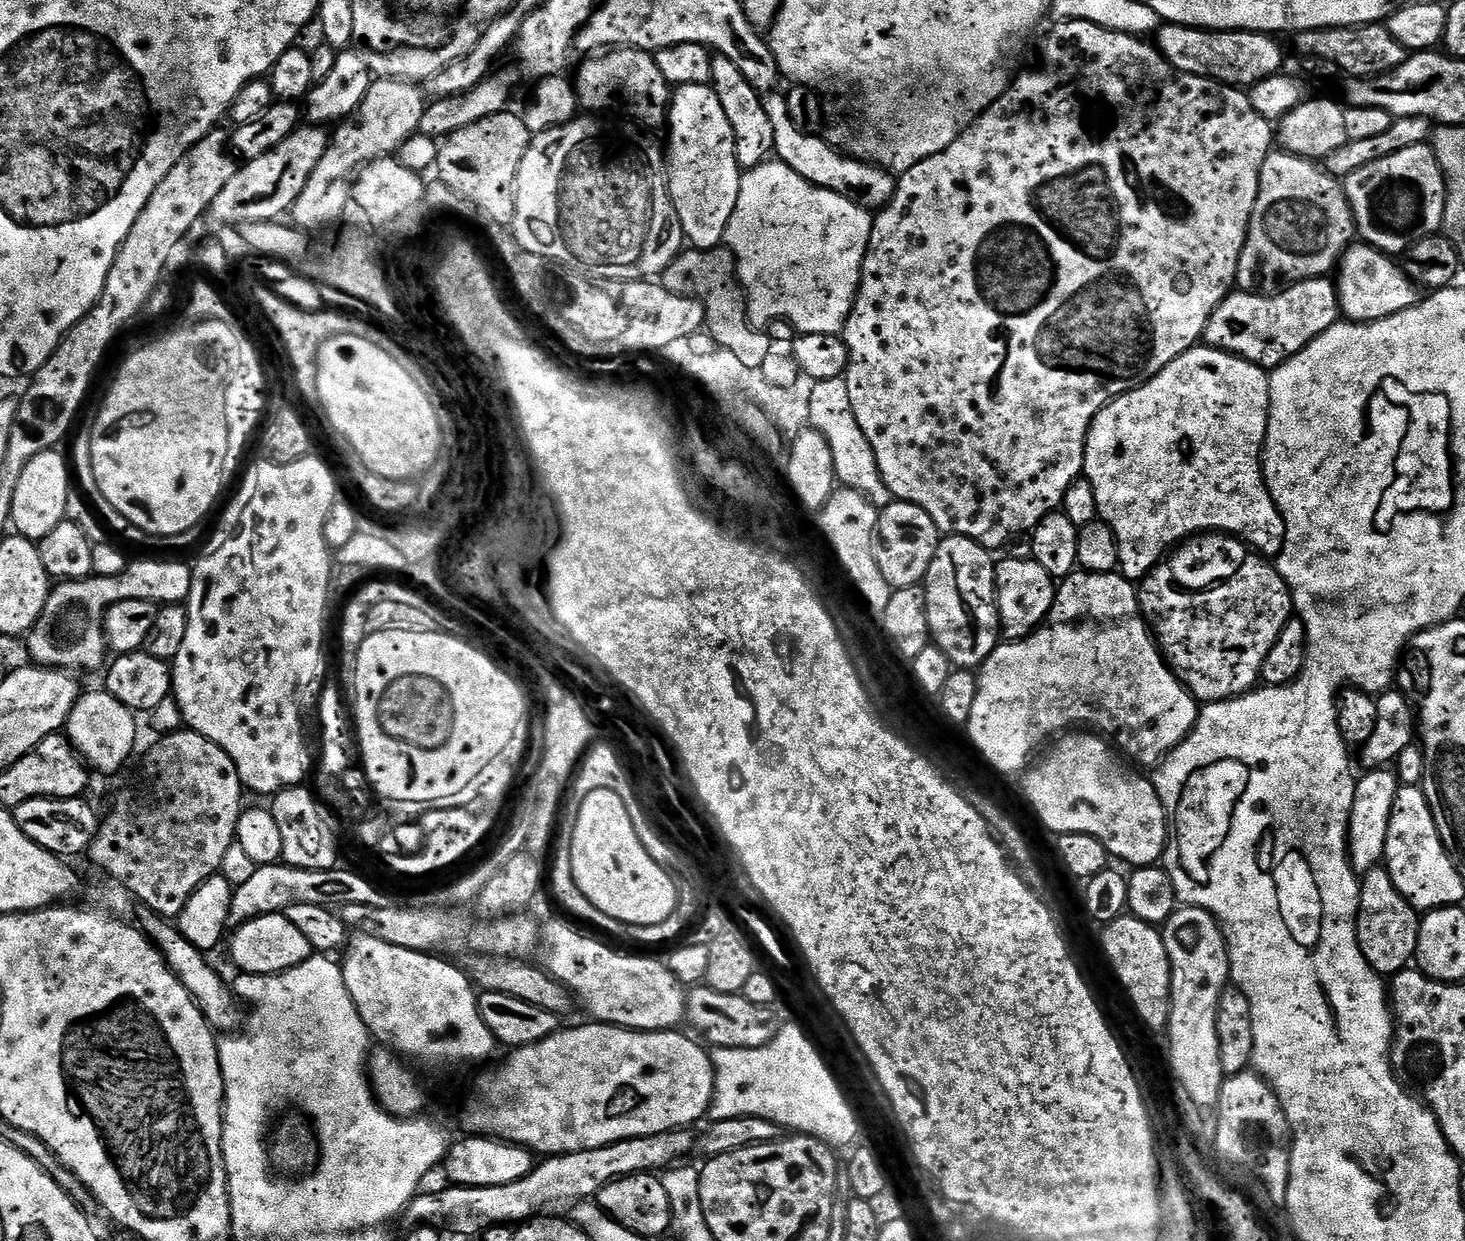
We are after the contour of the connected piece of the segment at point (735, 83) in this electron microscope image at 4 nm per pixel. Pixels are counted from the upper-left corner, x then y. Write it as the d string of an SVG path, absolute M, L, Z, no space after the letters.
M717 55L712 61L712 83L710 85L718 94L718 102L722 102L722 110L726 110L726 118L730 118L730 126L734 130L736 143L736 160L741 169L756 168L773 155L775 138L774 127L763 108L761 95L750 82L743 77L736 62L725 55Z

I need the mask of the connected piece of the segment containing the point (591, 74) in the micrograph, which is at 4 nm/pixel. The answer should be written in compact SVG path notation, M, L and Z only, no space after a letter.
M620 46L595 58L585 59L580 66L580 77L574 80L574 87L583 107L585 104L588 108L608 108L613 100L616 104L624 104L625 110L648 128L656 128L659 124L661 127L665 123L673 89L666 82L662 70L658 70L653 53Z

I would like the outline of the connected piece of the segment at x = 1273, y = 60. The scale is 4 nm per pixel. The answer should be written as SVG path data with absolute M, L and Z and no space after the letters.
M1161 23L1154 33L1156 49L1178 71L1195 76L1209 76L1222 84L1251 86L1277 75L1284 64L1284 48L1276 36L1265 39L1261 32L1232 30L1227 33L1228 48L1224 49L1225 33L1210 28L1187 28L1185 24Z

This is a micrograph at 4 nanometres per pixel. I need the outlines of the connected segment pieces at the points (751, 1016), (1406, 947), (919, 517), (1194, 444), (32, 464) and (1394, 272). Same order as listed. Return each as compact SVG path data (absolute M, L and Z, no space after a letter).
M696 986L687 993L687 997L687 1019L709 1040L709 1045L717 1048L765 1048L778 1035L773 1009L750 1002L743 994L718 994L710 987Z
M1377 866L1362 876L1360 911L1356 913L1356 941L1366 962L1381 977L1391 978L1413 963L1420 921L1416 909L1402 898L1402 894L1398 894L1387 867Z
M904 500L887 504L876 523L876 561L878 570L882 570L882 578L890 582L893 590L917 587L930 570L930 562L934 562L941 539L942 533L926 510Z
M1197 346L1188 352L1183 352L1170 366L1166 366L1157 376L1150 378L1142 386L1129 392L1123 392L1116 400L1110 401L1105 408L1092 419L1088 428L1088 437L1084 440L1084 470L1083 479L1094 486L1094 498L1098 498L1099 519L1114 530L1114 538L1118 542L1119 575L1127 580L1139 582L1157 567L1176 548L1181 541L1197 533L1224 532L1237 536L1248 546L1251 546L1261 557L1275 558L1284 549L1286 526L1274 498L1264 481L1264 439L1268 429L1268 378L1265 369L1243 360L1240 356L1231 356L1221 348Z
M49 450L38 453L29 461L18 478L14 490L10 524L19 535L33 542L39 542L54 530L69 515L68 512L68 476L70 480L70 464L58 454L59 451Z
M1363 242L1353 243L1340 260L1334 276L1343 319L1358 324L1385 320L1407 308L1414 308L1422 299L1421 289L1407 271L1399 268L1393 257Z

